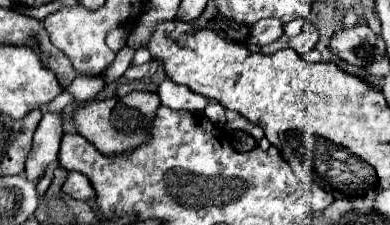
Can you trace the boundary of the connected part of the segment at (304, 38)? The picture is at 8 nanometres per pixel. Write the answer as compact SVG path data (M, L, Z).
M305 22L301 34L297 34L297 36L293 36L293 38L281 36L277 42L265 46L263 50L265 50L265 54L273 54L273 52L277 52L277 50L281 50L281 48L291 48L291 50L295 50L297 54L307 56L307 52L315 46L317 38L319 38L317 28L315 28L311 22Z

